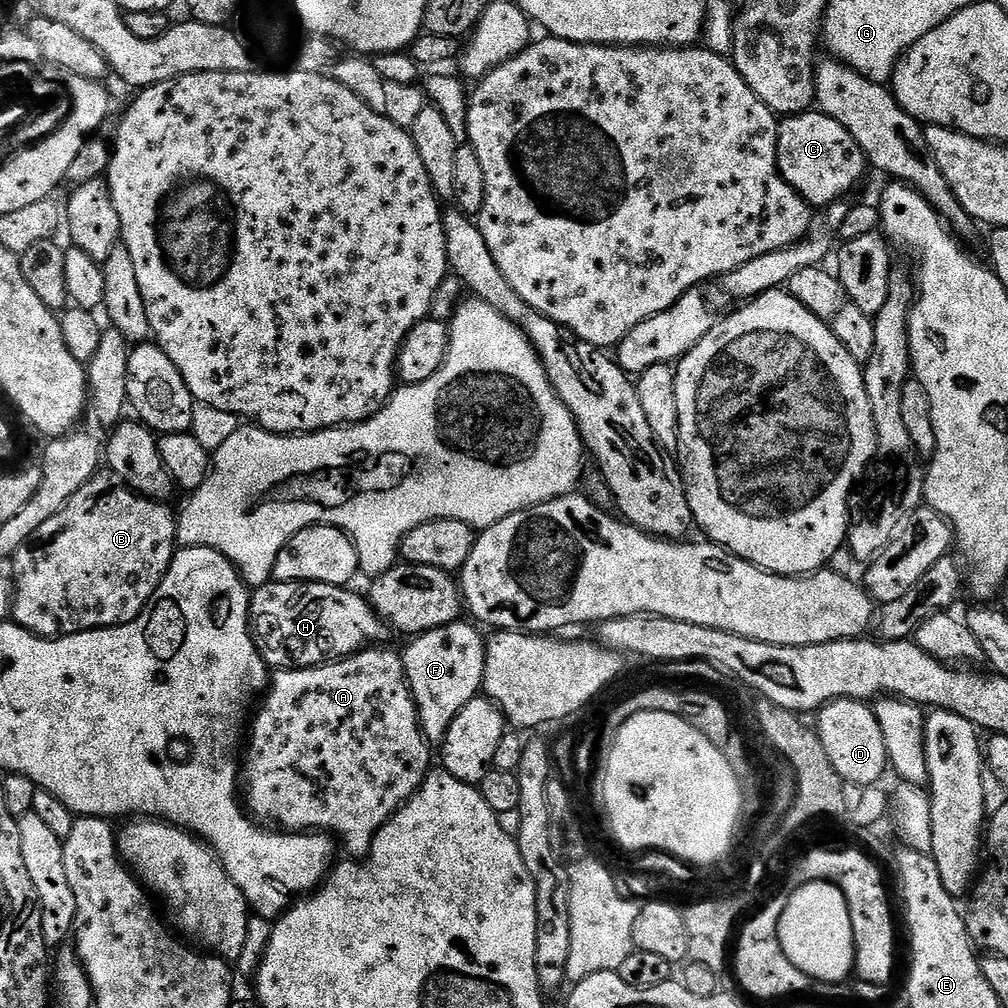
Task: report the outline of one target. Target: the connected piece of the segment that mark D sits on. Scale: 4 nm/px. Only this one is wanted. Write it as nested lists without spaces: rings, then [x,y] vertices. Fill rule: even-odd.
[[[833,700],[818,713],[820,721],[814,724],[822,746],[826,746],[826,758],[834,766],[845,785],[857,784],[863,790],[879,785],[884,771],[889,771],[886,754],[886,738],[882,738],[882,726],[878,726],[875,711],[862,700]]]

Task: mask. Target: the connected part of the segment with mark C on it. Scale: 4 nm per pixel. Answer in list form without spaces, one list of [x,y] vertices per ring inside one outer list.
[[[809,110],[803,113],[801,116],[793,116],[791,118],[785,119],[783,123],[779,125],[778,135],[776,137],[776,161],[780,167],[780,177],[783,178],[791,186],[800,197],[805,200],[805,202],[810,205],[813,209],[821,210],[827,209],[829,206],[843,201],[845,199],[844,195],[859,182],[864,176],[864,171],[869,171],[870,165],[867,160],[864,159],[862,150],[858,146],[858,142],[854,142],[854,138],[851,134],[846,131],[834,118],[830,118],[826,113],[819,110]]]

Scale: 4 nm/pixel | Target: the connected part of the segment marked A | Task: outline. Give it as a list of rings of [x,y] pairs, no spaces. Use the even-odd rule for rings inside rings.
[[[372,646],[369,647],[367,650],[358,652],[356,653],[355,656],[347,656],[343,660],[337,660],[335,662],[329,662],[321,667],[318,668],[299,668],[297,670],[280,670],[275,673],[271,677],[270,680],[270,687],[267,689],[266,692],[266,697],[268,698],[265,700],[264,705],[263,702],[259,705],[260,708],[260,713],[259,708],[258,711],[255,713],[256,716],[256,721],[255,716],[254,719],[251,721],[250,724],[250,732],[252,728],[252,737],[249,738],[247,737],[246,740],[246,748],[248,744],[248,761],[245,762],[243,761],[242,764],[242,792],[244,795],[244,792],[246,795],[248,795],[248,804],[246,800],[246,808],[249,813],[261,825],[264,826],[279,826],[281,829],[294,832],[297,834],[308,834],[308,833],[316,833],[316,834],[331,834],[339,843],[342,845],[344,843],[344,848],[346,851],[349,852],[350,855],[349,857],[352,858],[363,858],[367,856],[368,852],[372,848],[372,840],[376,836],[376,832],[382,827],[382,825],[391,818],[391,816],[395,812],[399,812],[401,808],[404,807],[405,804],[408,803],[408,799],[414,795],[420,787],[424,784],[425,778],[428,776],[428,773],[432,771],[434,767],[434,761],[432,761],[432,752],[434,752],[433,745],[428,743],[428,740],[424,737],[424,732],[420,728],[420,714],[418,710],[416,709],[416,702],[414,698],[412,697],[412,690],[410,686],[408,685],[408,675],[406,674],[406,670],[404,669],[404,658],[403,655],[399,651],[396,652],[387,652],[387,647],[384,646]]]

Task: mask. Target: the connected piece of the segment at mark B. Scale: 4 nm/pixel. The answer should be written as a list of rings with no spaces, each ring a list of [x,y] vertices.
[[[115,487],[102,489],[97,496],[90,497],[85,504],[77,503],[75,506],[69,507],[59,517],[58,523],[55,525],[55,528],[57,527],[56,533],[49,540],[42,541],[33,550],[32,557],[21,566],[20,573],[14,576],[14,605],[10,616],[21,628],[33,632],[35,636],[59,638],[74,636],[83,632],[93,632],[99,628],[118,628],[121,624],[134,624],[145,615],[146,609],[153,603],[154,597],[159,593],[160,584],[172,566],[172,559],[176,557],[178,551],[178,516],[177,513],[174,514],[168,509],[169,505],[167,503],[159,500],[148,500],[145,496],[133,492],[131,488]]]

